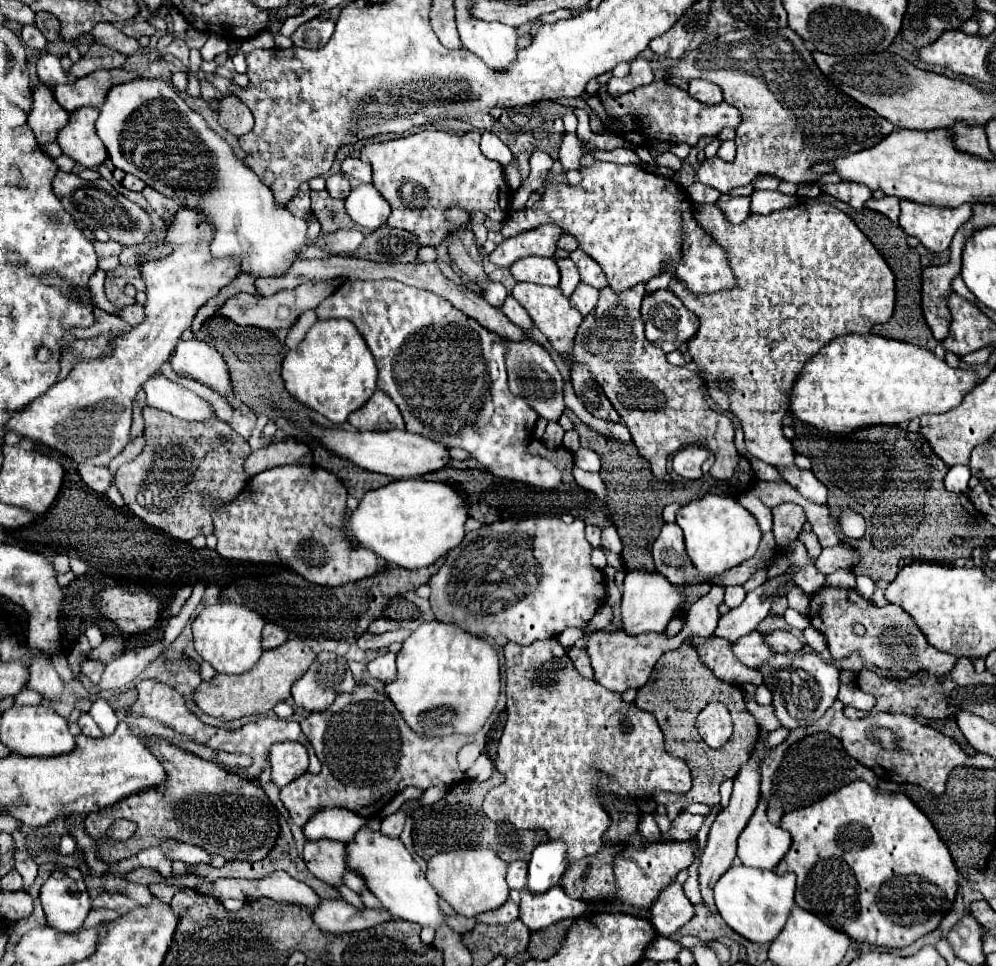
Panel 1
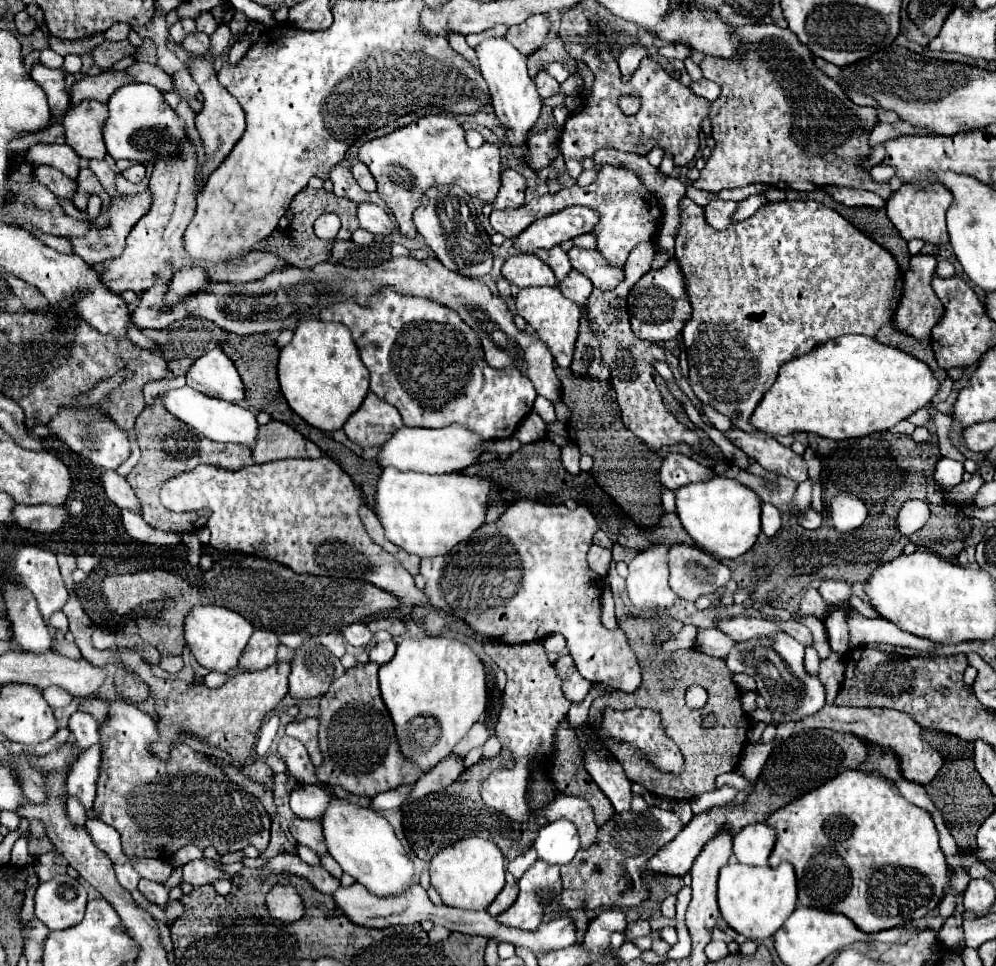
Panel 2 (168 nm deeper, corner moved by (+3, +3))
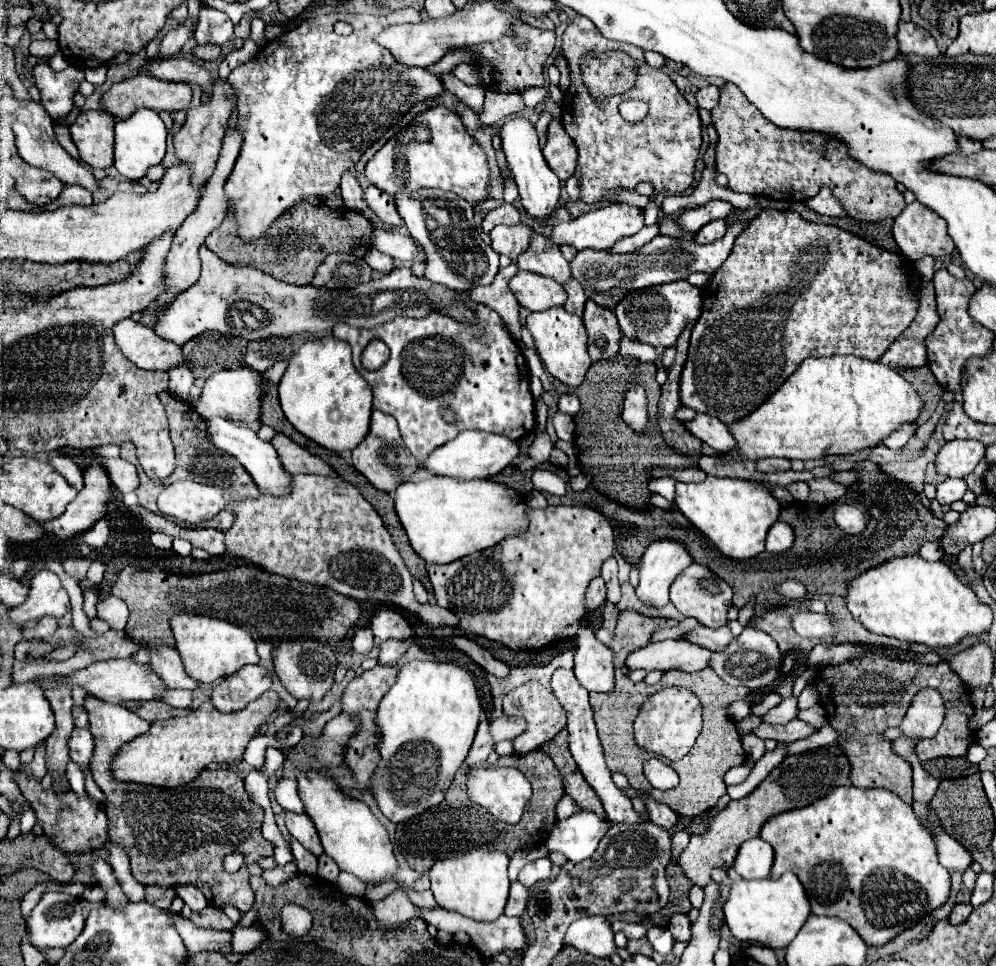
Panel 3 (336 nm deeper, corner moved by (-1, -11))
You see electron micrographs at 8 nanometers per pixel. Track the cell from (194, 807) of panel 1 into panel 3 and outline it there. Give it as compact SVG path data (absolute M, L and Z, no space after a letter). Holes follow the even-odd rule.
M86 696L84 708L90 714L90 732L94 736L94 756L90 762L90 770L94 776L94 782L98 788L104 792L106 802L104 802L104 812L108 818L108 836L124 846L124 850L130 856L130 868L132 876L148 886L184 886L184 884L194 884L204 892L204 896L210 900L212 906L220 908L222 904L232 904L240 912L248 912L254 904L254 892L250 888L250 876L246 866L258 862L264 856L274 854L274 844L262 838L260 826L262 826L262 816L264 810L250 800L250 796L244 790L242 778L232 772L232 770L202 770L198 778L194 778L190 784L178 786L178 788L158 788L158 786L146 786L146 784L134 784L134 782L116 782L110 772L110 764L114 756L118 756L120 748L134 738L146 734L148 722L130 712L124 706L114 706L108 702L102 702L94 696ZM230 852L240 852L244 856L244 864L236 874L226 874L222 870L222 858Z

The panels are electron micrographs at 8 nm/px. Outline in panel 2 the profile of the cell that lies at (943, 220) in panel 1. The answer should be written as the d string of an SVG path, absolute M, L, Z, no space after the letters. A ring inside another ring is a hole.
M914 180L894 192L894 196L886 202L886 210L888 210L888 218L898 228L904 240L920 238L924 242L942 246L948 242L946 210L950 206L950 200L952 194L946 188L942 188L942 184L930 184L928 180Z

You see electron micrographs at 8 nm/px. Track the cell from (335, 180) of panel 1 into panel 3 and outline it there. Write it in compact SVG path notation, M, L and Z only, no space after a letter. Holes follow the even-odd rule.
M348 172L348 174L344 174L344 176L342 176L340 194L342 194L344 206L346 206L348 210L354 210L354 212L358 212L358 214L366 216L366 218L372 222L372 226L378 226L378 224L380 224L378 216L374 216L374 212L370 212L368 204L364 202L364 198L362 198L362 188L360 188L358 180L354 178L354 174L350 174L350 172Z

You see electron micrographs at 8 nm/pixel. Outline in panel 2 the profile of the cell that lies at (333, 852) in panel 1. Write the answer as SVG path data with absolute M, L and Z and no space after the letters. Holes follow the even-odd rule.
M294 818L290 822L290 834L296 838L298 844L304 844L304 846L312 848L318 856L328 852L326 844L324 844L322 824L320 822L312 822L312 820L304 820L304 818Z

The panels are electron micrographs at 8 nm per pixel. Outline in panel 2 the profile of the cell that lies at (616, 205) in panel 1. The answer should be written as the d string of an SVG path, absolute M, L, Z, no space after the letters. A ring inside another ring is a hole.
M604 166L602 172L598 174L596 182L580 188L578 184L564 188L556 194L540 196L534 198L530 204L524 204L514 210L494 210L490 214L490 226L500 232L504 238L516 238L520 232L524 232L532 222L550 216L554 212L560 212L568 206L588 206L592 210L598 210L600 222L594 228L594 234L598 238L598 252L612 264L612 266L622 266L630 254L630 250L644 242L646 238L654 238L660 226L660 204L658 200L650 194L650 190L640 182L640 178L624 168L614 168L614 166Z

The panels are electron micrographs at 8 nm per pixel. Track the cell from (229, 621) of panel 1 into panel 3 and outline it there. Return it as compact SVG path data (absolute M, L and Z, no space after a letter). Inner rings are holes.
M178 614L170 620L172 632L176 638L176 650L184 662L188 676L196 682L216 682L226 676L232 676L244 664L258 664L258 652L254 638L240 626L234 626L226 620L210 618L210 616L190 616Z

